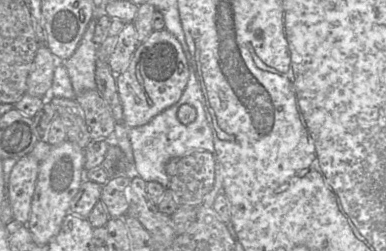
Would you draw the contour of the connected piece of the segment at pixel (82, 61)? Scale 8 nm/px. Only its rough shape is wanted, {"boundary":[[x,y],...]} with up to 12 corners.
{"boundary":[[92,19],[74,54],[60,61],[76,95],[96,89]]}

